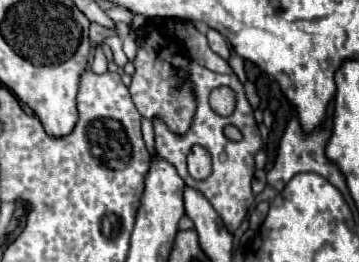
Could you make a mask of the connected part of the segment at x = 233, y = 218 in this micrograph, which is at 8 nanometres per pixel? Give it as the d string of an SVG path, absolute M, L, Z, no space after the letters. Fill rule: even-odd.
M189 60L187 70L185 70L185 68L179 68L179 70L177 70L177 76L179 76L179 80L183 80L185 76L189 76L189 80L191 80L191 84L193 84L193 94L195 94L197 110L195 110L195 114L193 114L191 128L189 128L185 134L181 134L181 136L175 134L175 132L171 132L169 126L167 126L161 118L153 118L157 154L159 154L163 160L171 162L171 164L177 168L179 176L185 180L187 186L193 186L193 188L197 188L199 192L203 192L203 194L207 196L207 200L211 202L211 206L213 206L213 208L217 210L217 214L221 216L225 228L227 228L229 232L235 232L235 230L239 228L239 224L243 222L243 218L247 216L249 208L251 208L253 202L255 202L255 196L253 196L253 192L251 192L251 180L253 180L253 172L255 172L255 154L261 150L263 140L259 138L261 134L259 134L257 122L255 122L255 118L253 118L253 108L251 108L251 104L247 102L243 84L239 82L239 78L237 78L235 74L217 74L217 72L211 72L211 70L207 70L205 66L197 64L195 60ZM219 86L229 86L229 88L235 90L235 94L237 94L237 108L235 108L235 112L233 112L231 116L227 116L227 118L215 114L215 112L211 110L211 106L209 106L209 94L211 94L213 88L219 88ZM227 124L233 124L233 126L237 126L237 128L241 130L243 138L241 138L239 142L231 142L231 140L225 138L223 126L227 126ZM195 144L203 146L203 148L211 154L211 158L213 158L213 174L211 174L209 178L205 178L205 180L193 180L193 178L189 176L189 172L187 172L187 162L185 162L185 158L187 158L191 146L195 146Z

